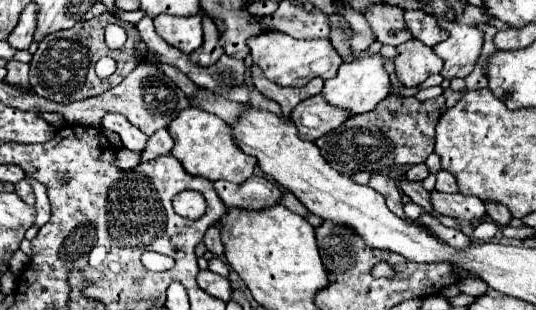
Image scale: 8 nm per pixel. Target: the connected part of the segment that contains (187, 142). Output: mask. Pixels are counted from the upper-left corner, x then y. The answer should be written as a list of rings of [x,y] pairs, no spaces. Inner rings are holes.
[[[187,108],[169,124],[169,134],[175,140],[171,154],[193,176],[203,176],[211,182],[229,180],[233,184],[241,184],[253,174],[257,160],[253,156],[247,156],[237,146],[233,128],[229,124],[223,124],[223,120],[219,120],[219,116],[215,116],[215,114],[209,114],[199,108]]]

